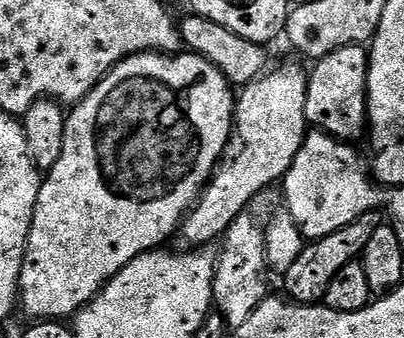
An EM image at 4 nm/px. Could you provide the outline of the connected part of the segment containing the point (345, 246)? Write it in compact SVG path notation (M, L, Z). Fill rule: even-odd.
M382 210L366 212L348 227L343 227L331 235L322 237L321 240L306 244L301 255L294 261L293 267L289 267L289 271L282 274L281 281L283 281L284 289L282 292L296 305L320 304L329 283L333 283L333 275L337 275L337 271L341 271L341 267L345 267L349 262L356 261L362 256L370 236L386 222L386 219L386 214Z

